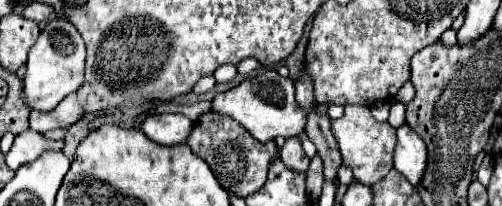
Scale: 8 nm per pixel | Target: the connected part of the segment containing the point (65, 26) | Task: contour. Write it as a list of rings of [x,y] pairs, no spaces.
[[[53,16],[41,30],[37,42],[29,50],[27,70],[23,78],[23,96],[33,110],[53,110],[67,94],[81,86],[85,74],[85,44],[77,28],[63,16]]]

